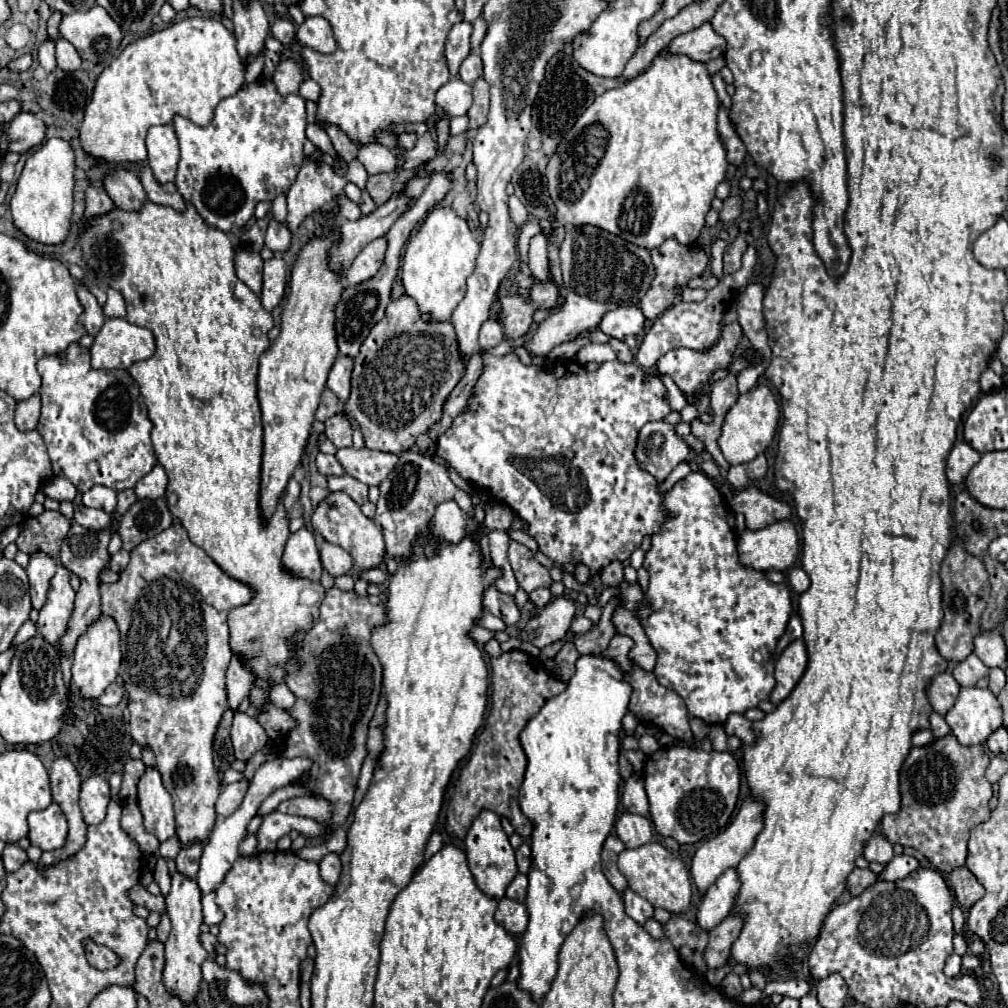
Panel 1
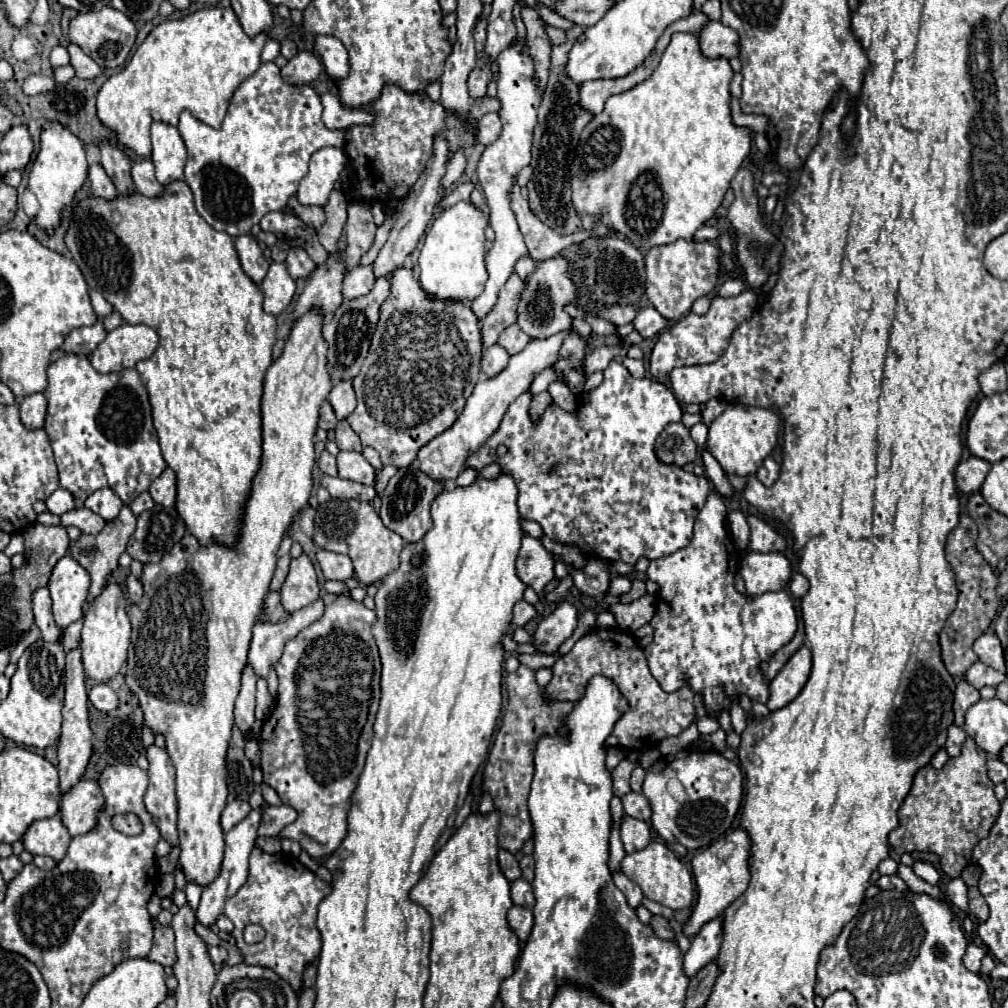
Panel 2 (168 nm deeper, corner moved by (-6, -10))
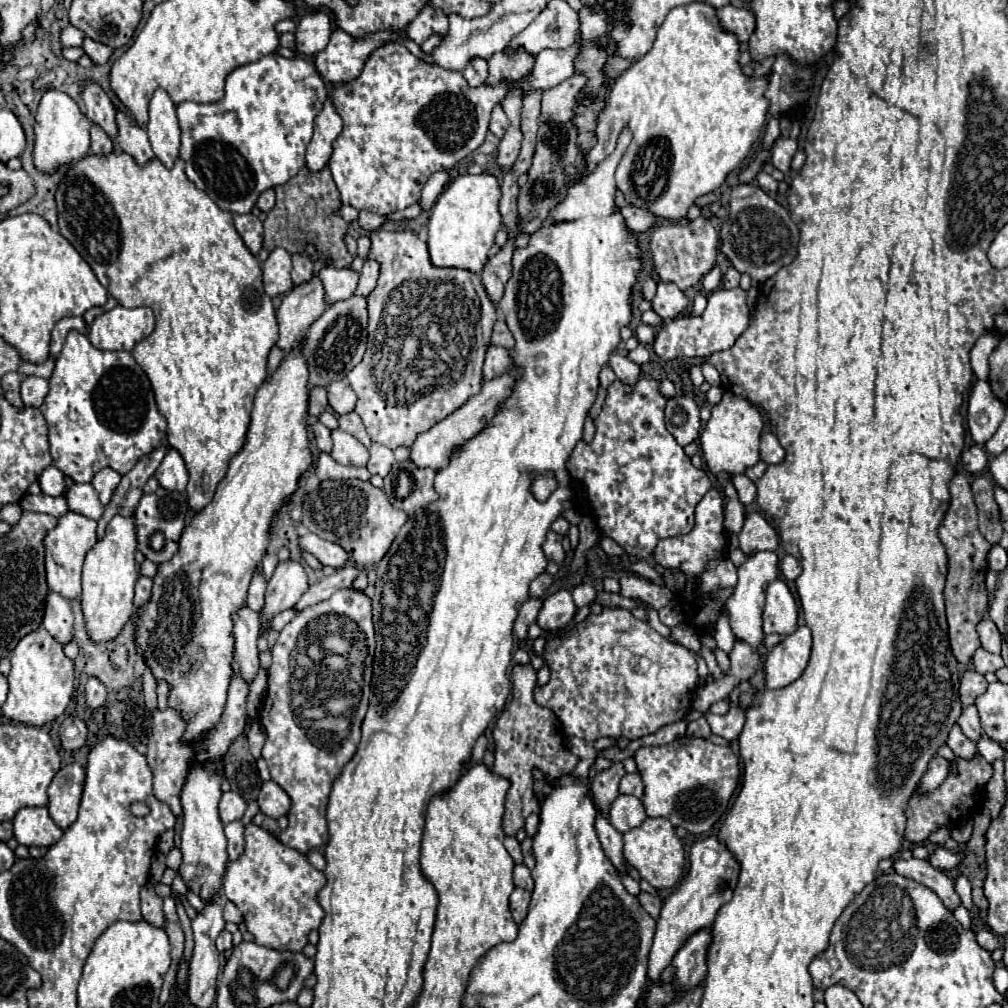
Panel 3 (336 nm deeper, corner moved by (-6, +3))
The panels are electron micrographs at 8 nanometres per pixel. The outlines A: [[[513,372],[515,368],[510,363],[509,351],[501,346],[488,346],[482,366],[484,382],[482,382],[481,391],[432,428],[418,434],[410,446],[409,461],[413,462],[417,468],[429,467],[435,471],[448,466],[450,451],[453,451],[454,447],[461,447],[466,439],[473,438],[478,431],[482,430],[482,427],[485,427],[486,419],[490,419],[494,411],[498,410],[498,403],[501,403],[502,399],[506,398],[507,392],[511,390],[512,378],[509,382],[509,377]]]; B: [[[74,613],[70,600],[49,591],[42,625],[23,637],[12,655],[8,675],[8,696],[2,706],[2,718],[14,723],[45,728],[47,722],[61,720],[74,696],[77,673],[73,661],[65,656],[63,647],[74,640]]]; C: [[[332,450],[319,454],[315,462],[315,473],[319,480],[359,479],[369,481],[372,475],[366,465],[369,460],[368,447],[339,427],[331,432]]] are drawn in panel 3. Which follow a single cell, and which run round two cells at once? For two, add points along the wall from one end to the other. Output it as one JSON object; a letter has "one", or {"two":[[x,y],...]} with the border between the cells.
{"A":{"two":[[510,364],[501,375],[484,381]]},"B":{"two":[[42,624],[46,631],[62,647]]},"C":{"two":[[330,453],[337,461],[345,465],[365,466]]}}

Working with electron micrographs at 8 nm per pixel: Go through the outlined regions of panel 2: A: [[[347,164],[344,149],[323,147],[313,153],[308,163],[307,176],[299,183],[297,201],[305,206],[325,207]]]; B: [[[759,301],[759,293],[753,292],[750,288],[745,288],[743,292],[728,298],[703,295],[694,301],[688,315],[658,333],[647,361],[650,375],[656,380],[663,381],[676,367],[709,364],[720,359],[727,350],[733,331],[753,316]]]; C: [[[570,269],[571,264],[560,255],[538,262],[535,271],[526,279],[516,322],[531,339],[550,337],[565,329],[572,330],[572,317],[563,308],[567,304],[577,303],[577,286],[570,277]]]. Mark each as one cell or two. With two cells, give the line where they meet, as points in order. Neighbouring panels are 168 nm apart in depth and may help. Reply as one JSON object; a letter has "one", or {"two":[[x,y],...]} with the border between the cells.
{"A":"one","B":{"two":[[713,296],[704,314],[690,312]]},"C":"one"}

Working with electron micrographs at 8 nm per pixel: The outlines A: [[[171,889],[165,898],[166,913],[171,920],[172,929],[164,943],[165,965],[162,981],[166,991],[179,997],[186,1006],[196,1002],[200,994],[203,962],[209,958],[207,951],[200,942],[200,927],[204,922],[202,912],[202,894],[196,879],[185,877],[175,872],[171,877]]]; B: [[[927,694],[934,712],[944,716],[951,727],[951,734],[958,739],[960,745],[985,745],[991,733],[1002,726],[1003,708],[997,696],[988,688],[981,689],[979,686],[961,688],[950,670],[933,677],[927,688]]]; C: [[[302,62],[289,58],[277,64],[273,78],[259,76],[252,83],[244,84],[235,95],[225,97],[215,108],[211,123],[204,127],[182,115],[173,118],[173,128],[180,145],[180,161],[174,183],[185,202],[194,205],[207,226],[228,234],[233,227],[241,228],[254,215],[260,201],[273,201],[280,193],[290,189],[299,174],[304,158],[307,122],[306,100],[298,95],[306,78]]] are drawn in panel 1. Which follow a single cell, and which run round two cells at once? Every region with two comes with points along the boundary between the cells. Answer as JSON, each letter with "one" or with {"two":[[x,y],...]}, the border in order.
{"A":"one","B":{"two":[[961,688],[954,702],[945,715]]},"C":{"two":[[272,79],[276,90],[280,94],[297,94]]}}

